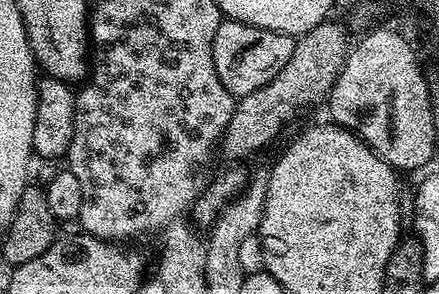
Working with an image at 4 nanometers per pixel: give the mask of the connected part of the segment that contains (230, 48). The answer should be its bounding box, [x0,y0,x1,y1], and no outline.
[214,18,296,97]

